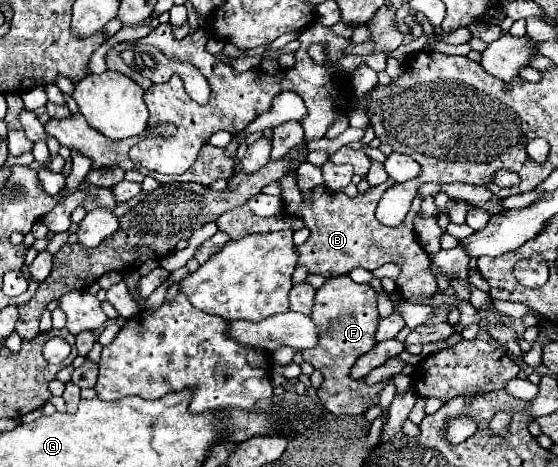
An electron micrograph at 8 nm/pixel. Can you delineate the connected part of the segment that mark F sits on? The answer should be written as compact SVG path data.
M350 276L328 278L326 284L316 290L316 300L310 318L318 330L318 342L314 348L304 350L302 356L324 376L324 382L318 386L318 398L322 400L324 408L334 416L364 414L370 406L378 404L378 394L386 384L386 380L382 380L370 386L364 382L364 378L350 378L350 368L354 366L354 362L376 346L374 334L380 320L376 308L376 292L370 284L356 284Z

